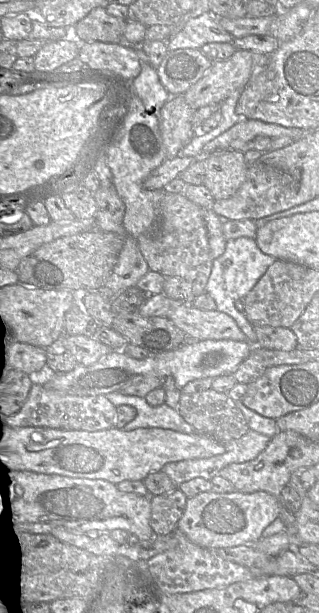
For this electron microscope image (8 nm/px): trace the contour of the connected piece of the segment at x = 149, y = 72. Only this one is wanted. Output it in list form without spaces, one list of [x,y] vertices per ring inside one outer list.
[[[142,62],[139,75],[130,82],[145,110],[153,113],[160,121],[161,108],[172,96],[160,82],[157,70],[149,62]]]

